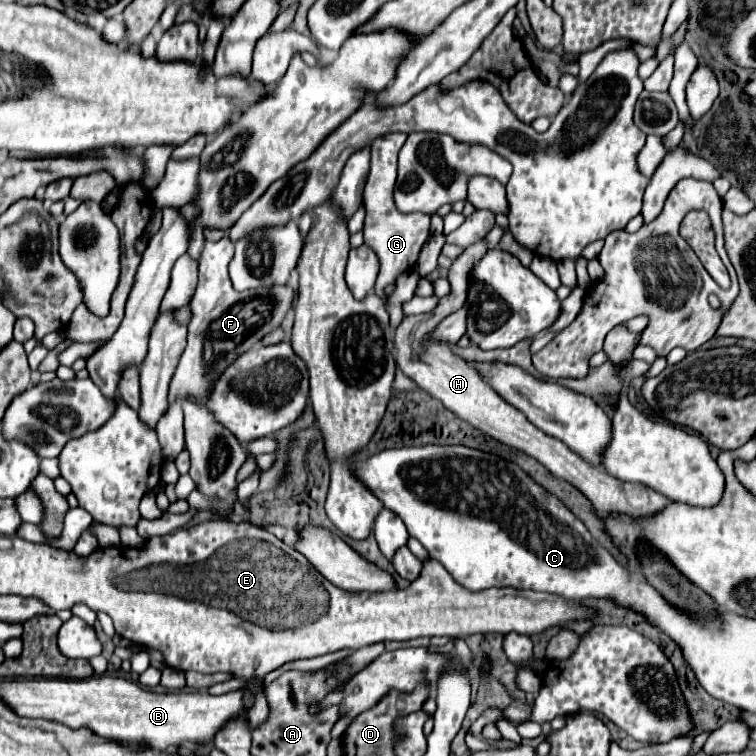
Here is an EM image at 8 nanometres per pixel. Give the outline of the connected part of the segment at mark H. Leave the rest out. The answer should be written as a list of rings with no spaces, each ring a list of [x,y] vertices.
[[[486,237],[470,247],[466,247],[462,251],[462,255],[458,259],[452,261],[450,269],[448,269],[448,281],[450,281],[450,295],[438,299],[438,305],[434,311],[430,313],[422,313],[422,315],[410,315],[404,317],[400,327],[396,329],[396,347],[398,347],[398,367],[420,387],[424,389],[428,395],[440,399],[452,413],[456,413],[460,419],[464,419],[466,423],[470,423],[472,427],[480,429],[482,433],[494,437],[496,441],[510,445],[518,451],[524,451],[526,455],[538,459],[552,475],[572,483],[576,489],[580,489],[590,501],[592,505],[606,515],[628,515],[634,519],[642,519],[648,515],[654,515],[658,511],[662,511],[666,505],[670,505],[672,501],[668,497],[662,497],[660,493],[656,493],[650,487],[642,487],[638,483],[626,483],[626,481],[618,481],[616,477],[610,477],[610,473],[590,465],[588,461],[584,461],[578,453],[574,453],[572,449],[568,449],[566,445],[562,445],[562,441],[542,433],[534,423],[530,423],[522,411],[514,409],[510,403],[506,403],[478,373],[476,367],[472,367],[470,363],[466,363],[464,359],[460,359],[458,355],[452,353],[452,349],[448,345],[442,343],[430,343],[430,345],[422,345],[426,333],[430,333],[446,315],[458,311],[464,303],[466,303],[466,289],[468,289],[468,275],[470,275],[470,267],[486,253],[488,249],[488,241]]]

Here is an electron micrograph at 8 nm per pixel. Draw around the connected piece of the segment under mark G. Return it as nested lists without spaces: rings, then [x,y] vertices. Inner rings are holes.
[[[390,133],[384,137],[374,139],[372,143],[372,159],[370,159],[370,175],[366,179],[364,187],[364,209],[366,209],[366,219],[364,219],[364,243],[374,249],[378,261],[380,261],[380,273],[376,279],[376,293],[382,301],[388,303],[388,295],[384,293],[384,287],[396,281],[402,271],[412,269],[422,245],[428,241],[430,233],[430,215],[424,213],[400,213],[394,207],[394,183],[396,183],[396,157],[400,147],[404,145],[406,135],[404,133]]]

